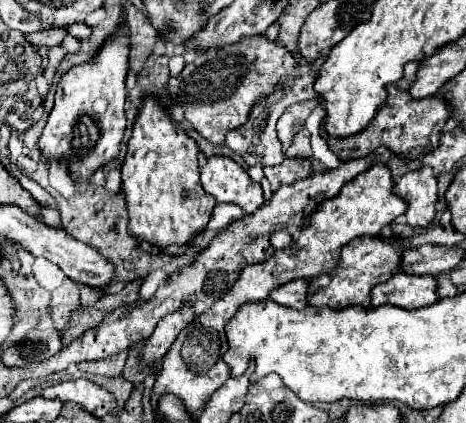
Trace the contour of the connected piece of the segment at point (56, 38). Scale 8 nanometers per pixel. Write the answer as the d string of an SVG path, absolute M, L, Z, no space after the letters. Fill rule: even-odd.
M45 29L45 31L37 31L37 33L27 33L27 41L33 43L35 47L55 47L63 43L63 37L67 35L65 29Z

